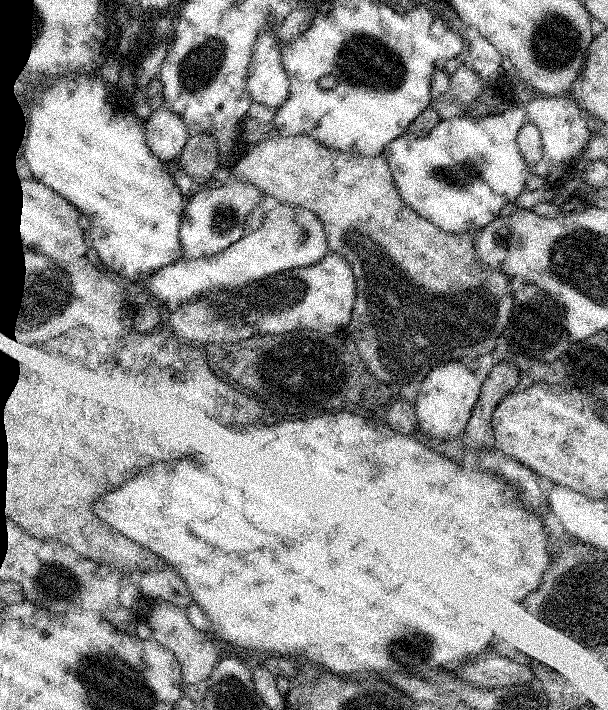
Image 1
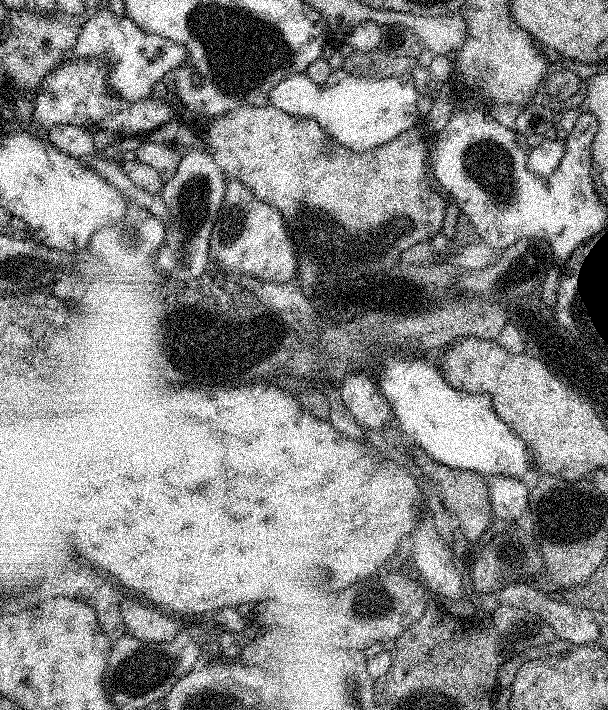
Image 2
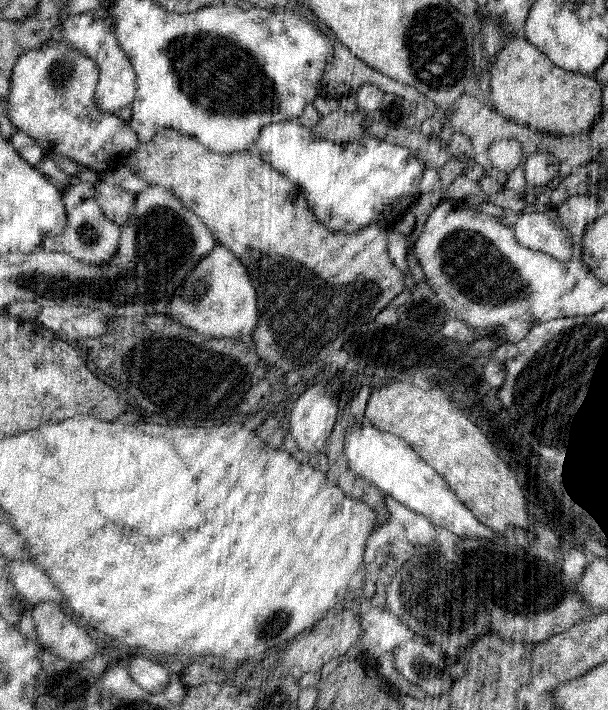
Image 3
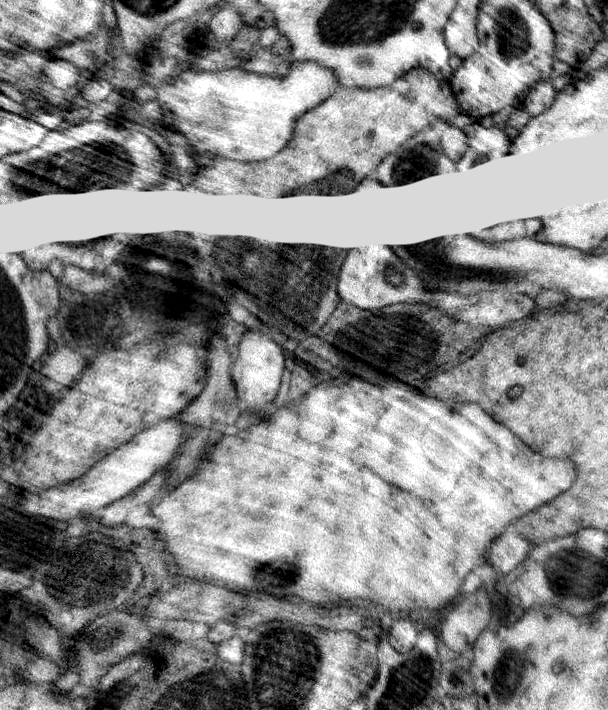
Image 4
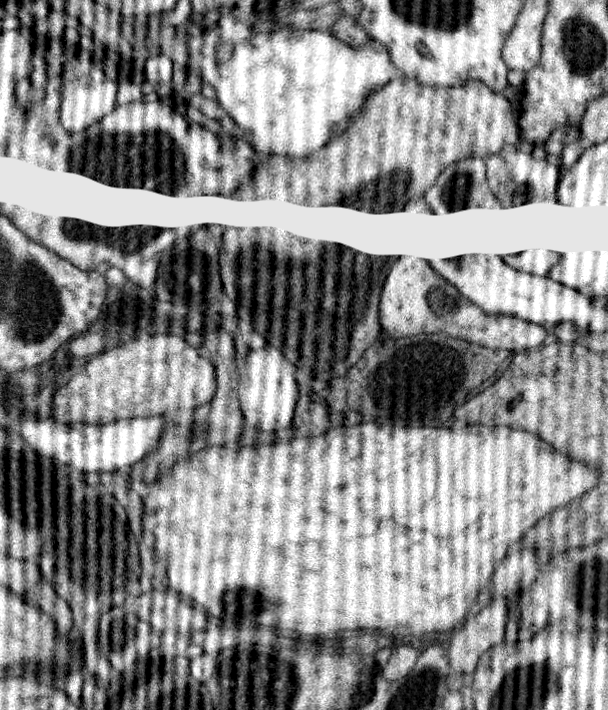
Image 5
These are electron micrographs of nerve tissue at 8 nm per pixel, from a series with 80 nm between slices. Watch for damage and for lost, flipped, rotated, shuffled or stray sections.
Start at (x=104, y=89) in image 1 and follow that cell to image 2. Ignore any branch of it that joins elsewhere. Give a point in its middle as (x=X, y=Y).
(x=64, y=202)

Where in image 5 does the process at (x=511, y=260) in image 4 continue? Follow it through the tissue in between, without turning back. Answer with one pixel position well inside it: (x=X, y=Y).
(x=462, y=200)

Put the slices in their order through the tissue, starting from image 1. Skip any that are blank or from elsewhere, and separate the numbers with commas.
1, 5, 4, 3, 2

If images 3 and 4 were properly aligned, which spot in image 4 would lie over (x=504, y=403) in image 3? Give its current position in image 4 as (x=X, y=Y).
(x=34, y=354)

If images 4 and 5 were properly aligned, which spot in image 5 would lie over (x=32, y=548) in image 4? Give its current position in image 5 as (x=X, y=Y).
(x=54, y=499)

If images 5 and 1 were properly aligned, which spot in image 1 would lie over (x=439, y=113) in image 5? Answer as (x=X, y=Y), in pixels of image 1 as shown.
(x=334, y=173)

